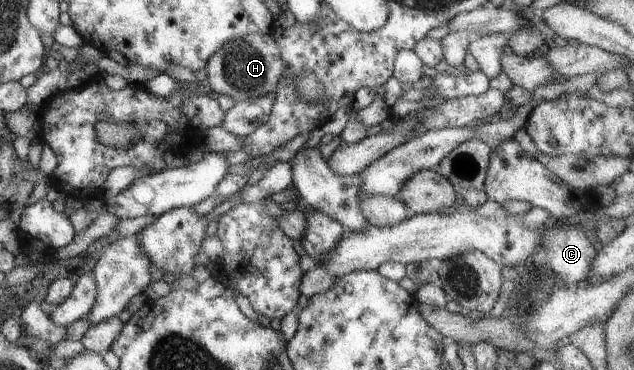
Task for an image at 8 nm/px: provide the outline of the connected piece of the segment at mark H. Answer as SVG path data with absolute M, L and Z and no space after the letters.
M257 29L242 38L225 42L206 61L206 74L210 88L218 94L232 97L234 102L253 99L256 96L274 93L283 77L285 64L272 35Z

